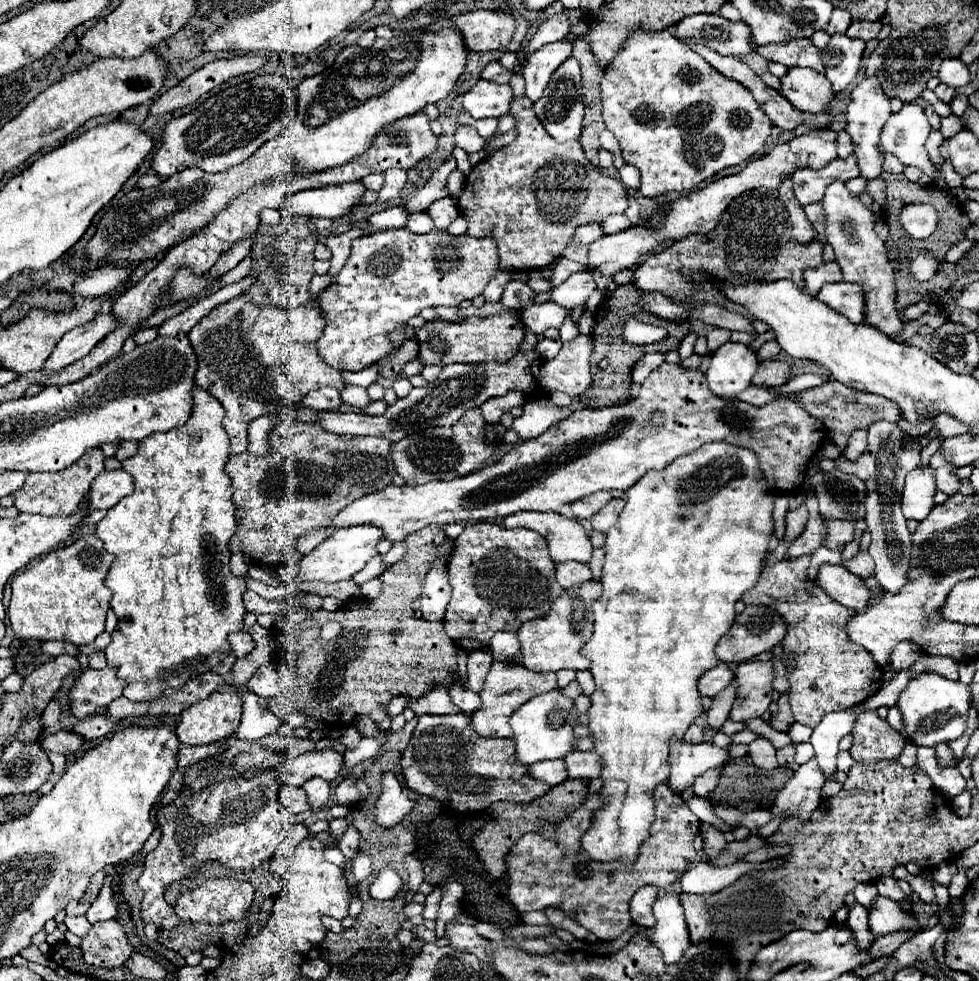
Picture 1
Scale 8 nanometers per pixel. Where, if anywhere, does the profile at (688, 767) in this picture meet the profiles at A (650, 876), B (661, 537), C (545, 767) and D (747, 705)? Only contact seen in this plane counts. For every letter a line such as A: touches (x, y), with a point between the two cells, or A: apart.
A: touches (672, 789)
B: touches (669, 756)
C: apart
D: apart

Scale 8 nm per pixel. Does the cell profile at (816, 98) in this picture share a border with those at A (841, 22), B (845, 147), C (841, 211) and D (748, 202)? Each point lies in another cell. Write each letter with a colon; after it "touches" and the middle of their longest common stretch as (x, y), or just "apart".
A: apart
B: apart
C: apart
D: apart

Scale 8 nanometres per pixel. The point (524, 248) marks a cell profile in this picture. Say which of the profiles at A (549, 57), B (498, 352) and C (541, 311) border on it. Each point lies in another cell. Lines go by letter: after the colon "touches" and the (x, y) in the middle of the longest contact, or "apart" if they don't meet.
A: touches (529, 99)
B: apart
C: apart

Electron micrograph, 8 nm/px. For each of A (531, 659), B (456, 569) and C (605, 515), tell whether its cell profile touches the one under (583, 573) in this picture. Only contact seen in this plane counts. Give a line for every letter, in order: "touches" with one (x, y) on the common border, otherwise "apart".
A: touches (578, 583)
B: touches (556, 578)
C: apart

